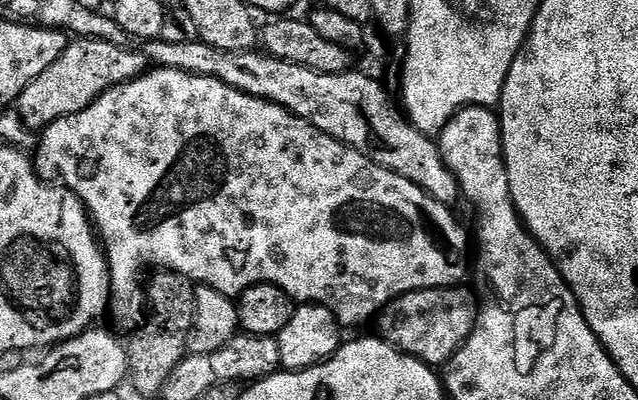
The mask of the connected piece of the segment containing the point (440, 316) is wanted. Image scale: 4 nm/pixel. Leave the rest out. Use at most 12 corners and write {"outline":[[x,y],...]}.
{"outline":[[465,286],[388,308],[388,342],[438,369],[466,344],[479,304]]}

